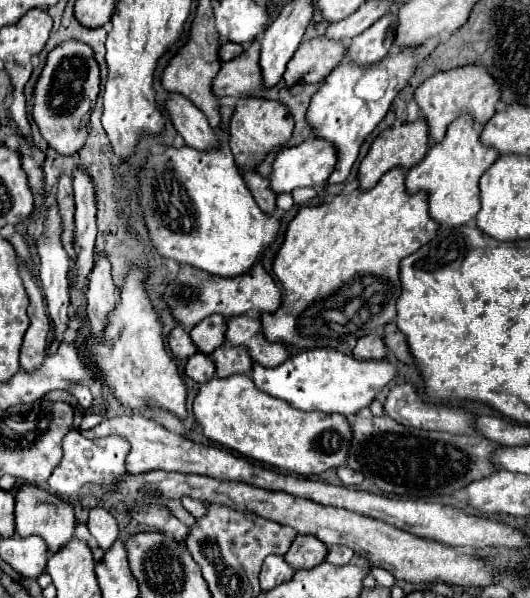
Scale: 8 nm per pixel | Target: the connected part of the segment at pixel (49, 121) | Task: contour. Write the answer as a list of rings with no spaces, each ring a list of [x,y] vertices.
[[[46,58],[42,78],[34,88],[32,118],[44,140],[60,154],[76,154],[88,136],[88,118],[100,92],[100,70],[94,58]]]

